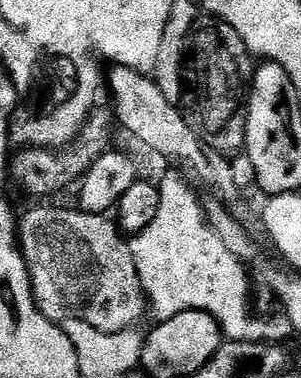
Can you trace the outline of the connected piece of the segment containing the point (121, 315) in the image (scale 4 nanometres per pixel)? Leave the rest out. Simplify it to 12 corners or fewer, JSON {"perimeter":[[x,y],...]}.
{"perimeter":[[31,209],[17,236],[56,323],[135,327],[148,304],[110,216]]}

